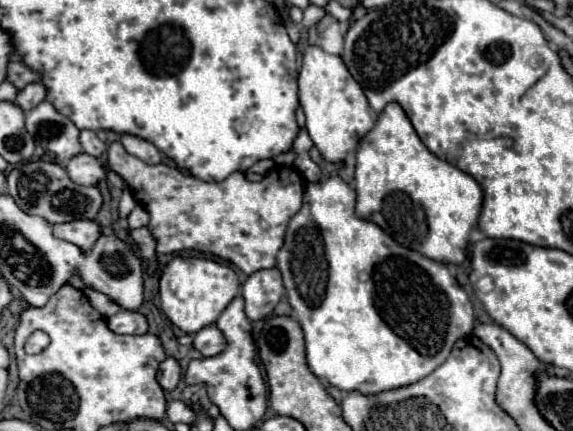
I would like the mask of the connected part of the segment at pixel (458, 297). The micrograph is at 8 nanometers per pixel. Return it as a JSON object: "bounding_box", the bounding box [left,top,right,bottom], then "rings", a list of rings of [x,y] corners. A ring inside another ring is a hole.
{"bounding_box":[277,176,473,394],"rings":[[[339,176],[327,178],[327,180],[319,180],[319,182],[307,182],[305,184],[305,192],[303,192],[303,206],[301,210],[289,220],[287,232],[285,232],[285,244],[277,254],[277,268],[281,270],[283,276],[283,286],[287,292],[287,300],[293,308],[293,316],[295,320],[301,324],[303,334],[305,334],[305,344],[307,344],[307,364],[311,368],[311,372],[315,376],[325,378],[329,384],[333,384],[339,390],[359,390],[361,394],[377,394],[383,390],[391,390],[391,388],[401,388],[407,384],[413,384],[421,378],[425,378],[427,374],[431,374],[437,366],[441,366],[447,360],[447,354],[451,352],[453,344],[459,338],[465,338],[473,332],[473,306],[469,302],[467,292],[463,290],[463,286],[455,280],[455,276],[451,276],[447,264],[443,262],[435,262],[415,250],[409,250],[401,244],[397,244],[387,232],[383,232],[377,224],[363,220],[355,214],[355,190],[343,182]]]}

